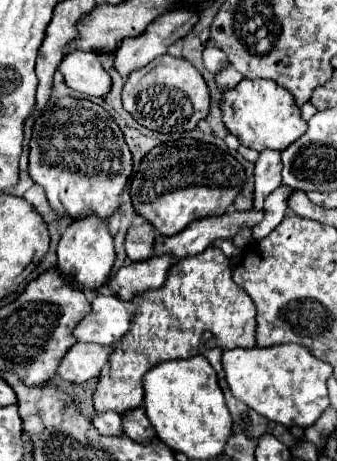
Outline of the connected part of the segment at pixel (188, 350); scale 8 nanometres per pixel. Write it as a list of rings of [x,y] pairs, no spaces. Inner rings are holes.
[[[215,246],[203,254],[183,258],[169,270],[165,284],[159,290],[135,294],[135,312],[131,328],[109,354],[109,372],[99,376],[93,394],[95,410],[115,410],[119,414],[141,406],[143,374],[159,362],[173,358],[191,358],[199,352],[203,332],[211,332],[221,348],[253,348],[256,346],[256,308],[243,288],[233,282],[229,258]]]

